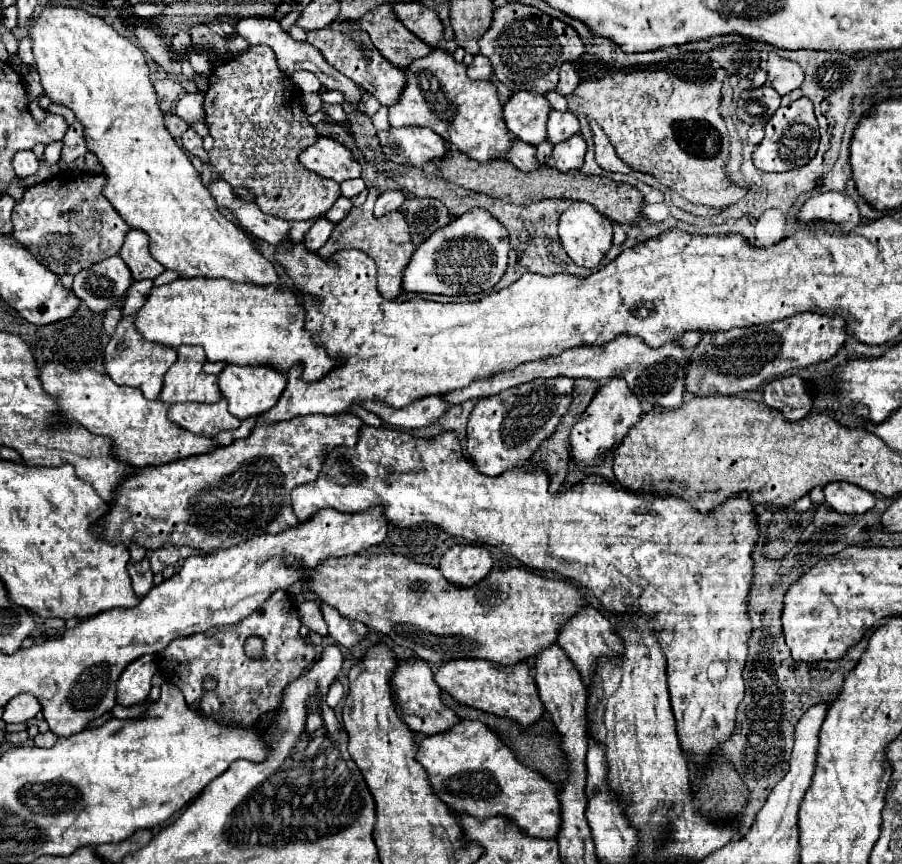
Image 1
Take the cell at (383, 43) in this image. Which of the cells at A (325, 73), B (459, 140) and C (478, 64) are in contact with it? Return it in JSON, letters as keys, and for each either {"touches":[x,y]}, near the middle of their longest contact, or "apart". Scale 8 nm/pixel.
{"A":"apart","B":{"touches":[418,59]},"C":"apart"}

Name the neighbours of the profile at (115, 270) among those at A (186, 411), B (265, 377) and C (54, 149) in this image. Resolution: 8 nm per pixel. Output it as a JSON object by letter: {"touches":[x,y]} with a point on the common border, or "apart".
{"A":"apart","B":"apart","C":"apart"}

